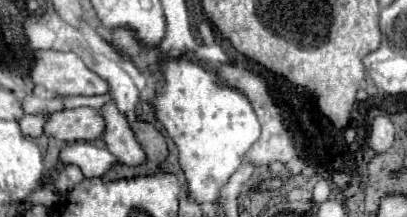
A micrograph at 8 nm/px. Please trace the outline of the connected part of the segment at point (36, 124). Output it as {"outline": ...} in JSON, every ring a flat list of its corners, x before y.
{"outline":[[24,116,20,120,20,128,22,128,22,134,24,136,30,136,30,138,38,138,44,134,44,124,46,124,46,118,44,116]]}

